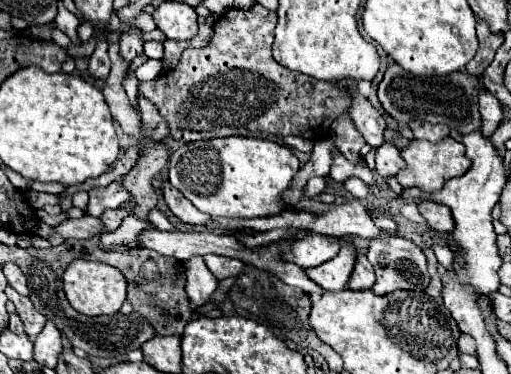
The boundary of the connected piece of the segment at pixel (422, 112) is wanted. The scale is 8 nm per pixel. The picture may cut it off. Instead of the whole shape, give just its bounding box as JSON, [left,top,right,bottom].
[377,65,483,137]

